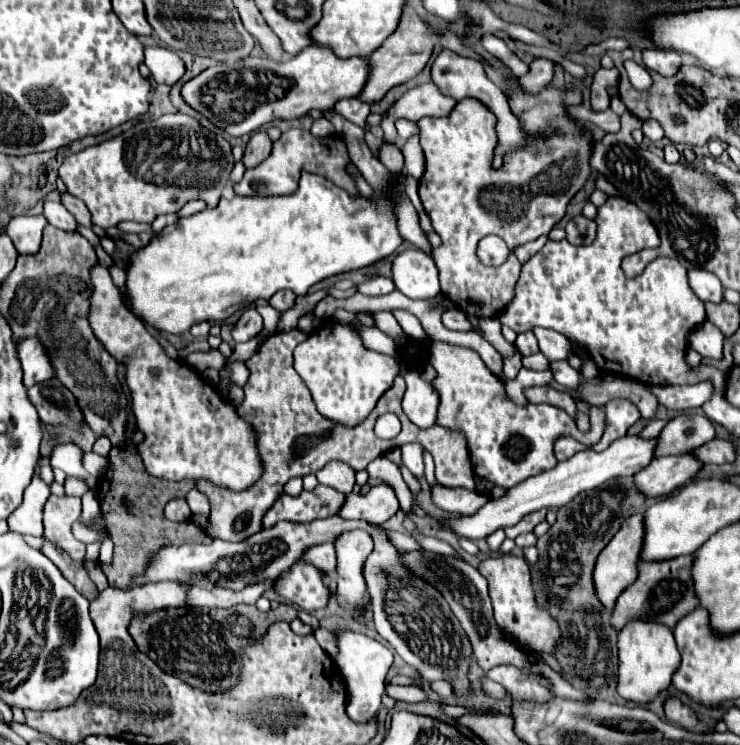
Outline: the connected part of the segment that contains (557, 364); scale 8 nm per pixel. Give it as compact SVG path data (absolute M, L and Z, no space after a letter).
M566 360L551 362L550 369L553 372L554 380L560 385L570 390L578 387L579 374Z

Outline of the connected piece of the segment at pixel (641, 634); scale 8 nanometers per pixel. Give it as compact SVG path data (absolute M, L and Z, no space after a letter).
M635 620L619 632L617 650L619 650L619 674L617 674L619 696L635 704L649 704L661 690L667 690L671 686L673 674L679 668L679 652L675 648L673 632L669 628L663 628L663 624Z

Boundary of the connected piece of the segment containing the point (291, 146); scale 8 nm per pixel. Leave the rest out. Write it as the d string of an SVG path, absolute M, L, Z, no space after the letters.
M291 128L283 132L277 142L273 142L273 150L263 164L245 172L243 180L235 184L235 194L239 196L291 196L299 186L301 172L311 172L311 174L319 174L331 180L335 186L343 190L347 188L351 196L359 196L355 180L347 172L349 164L351 160L349 160L349 152L347 152L347 144L343 136L329 134L325 138L313 138L309 130Z

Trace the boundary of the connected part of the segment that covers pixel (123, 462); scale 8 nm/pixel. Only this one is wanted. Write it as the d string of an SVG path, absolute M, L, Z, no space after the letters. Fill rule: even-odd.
M127 442L125 448L113 446L109 452L109 468L97 482L97 498L101 504L101 512L105 518L107 532L115 544L115 556L111 566L103 566L103 572L109 580L109 586L115 588L129 588L131 578L143 572L143 564L147 564L147 556L155 552L155 548L161 548L163 544L187 544L187 542L211 542L211 538L205 534L203 528L199 528L195 522L169 522L163 516L163 506L171 498L185 496L193 484L187 482L169 482L169 480L155 480L155 476L147 474L143 468L143 462L139 460L135 442ZM127 498L133 506L127 510L121 500Z

